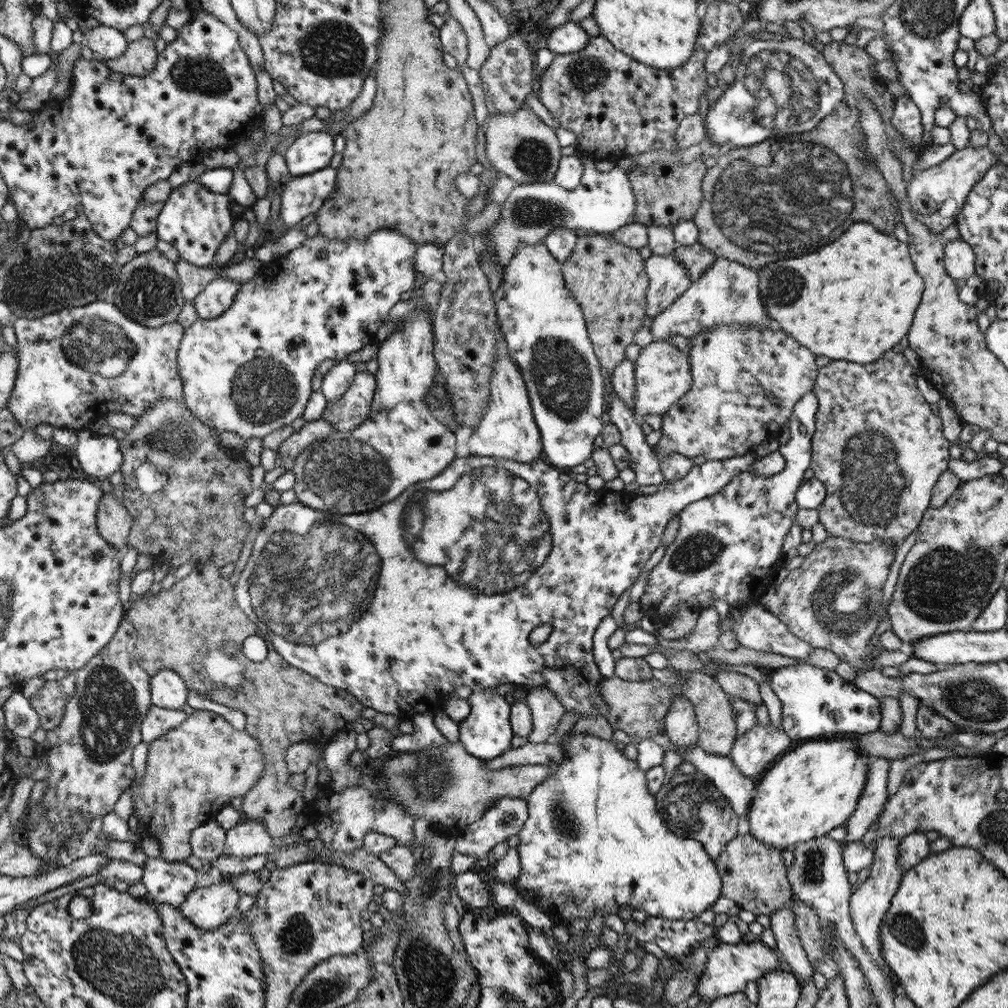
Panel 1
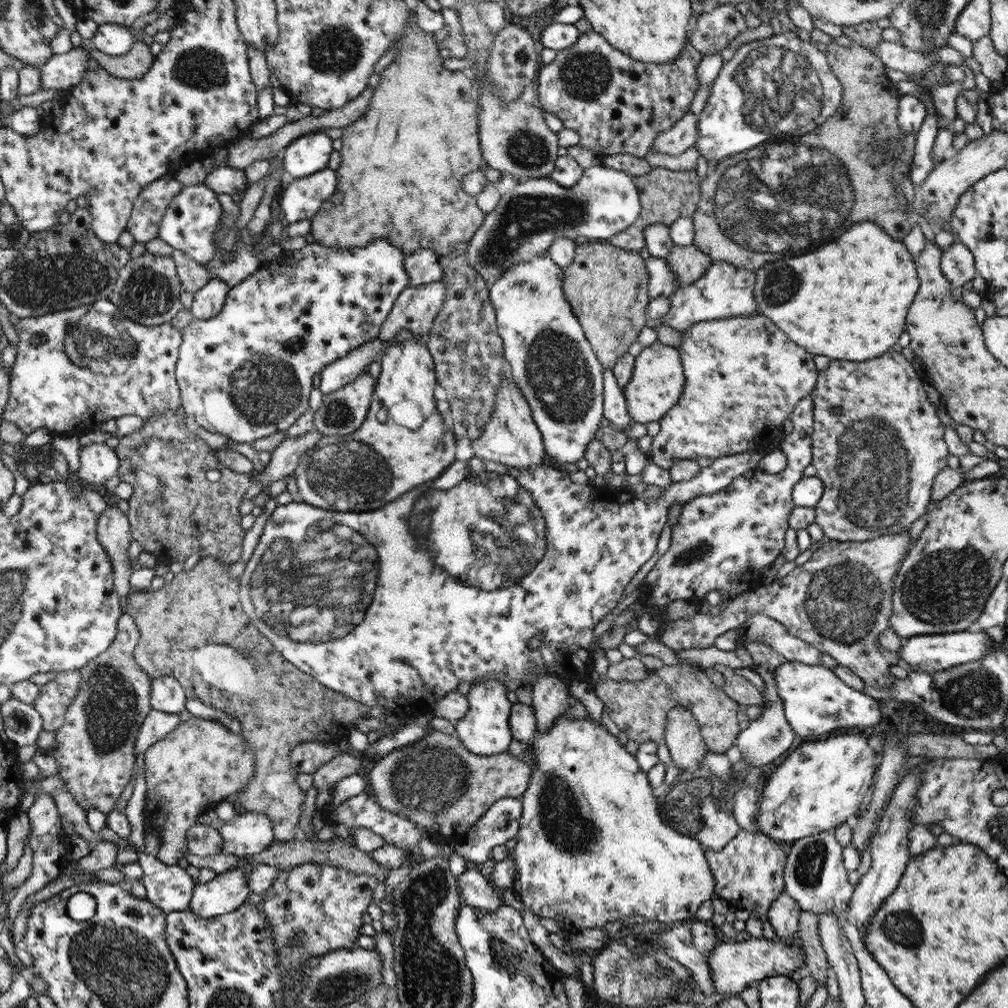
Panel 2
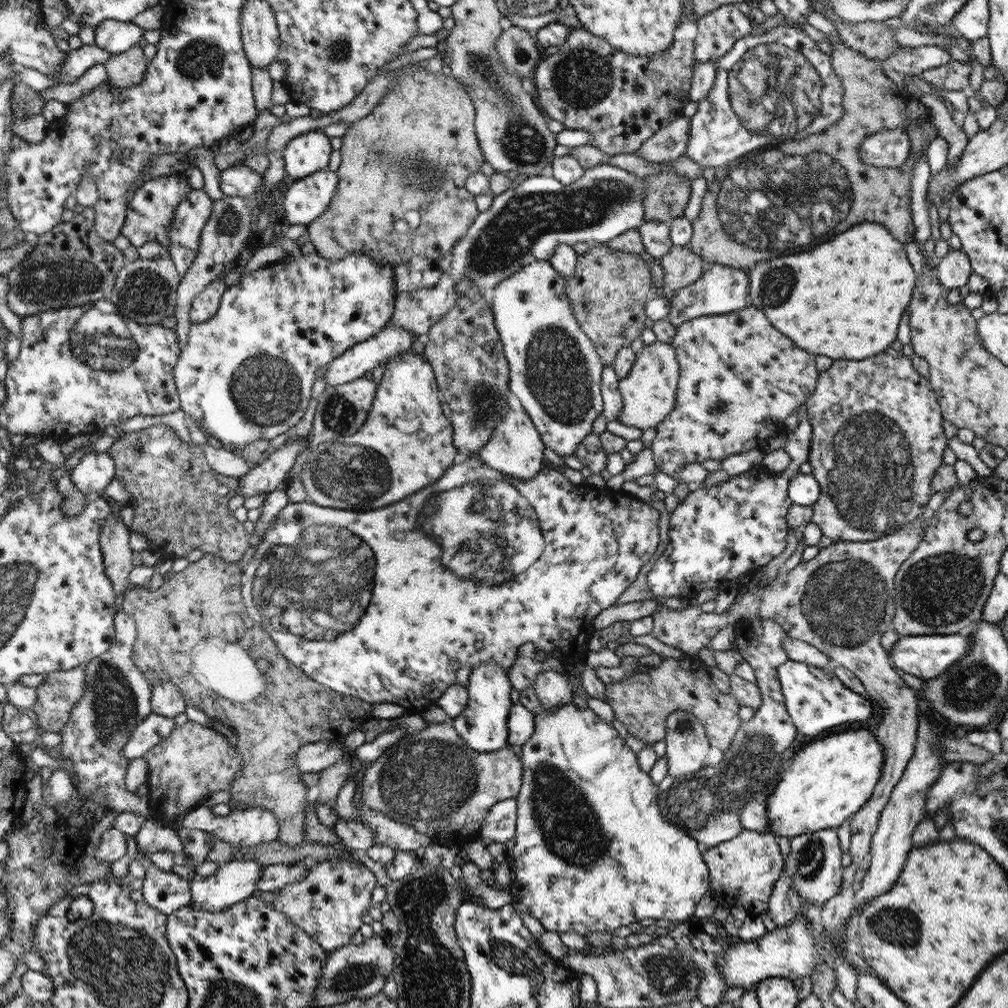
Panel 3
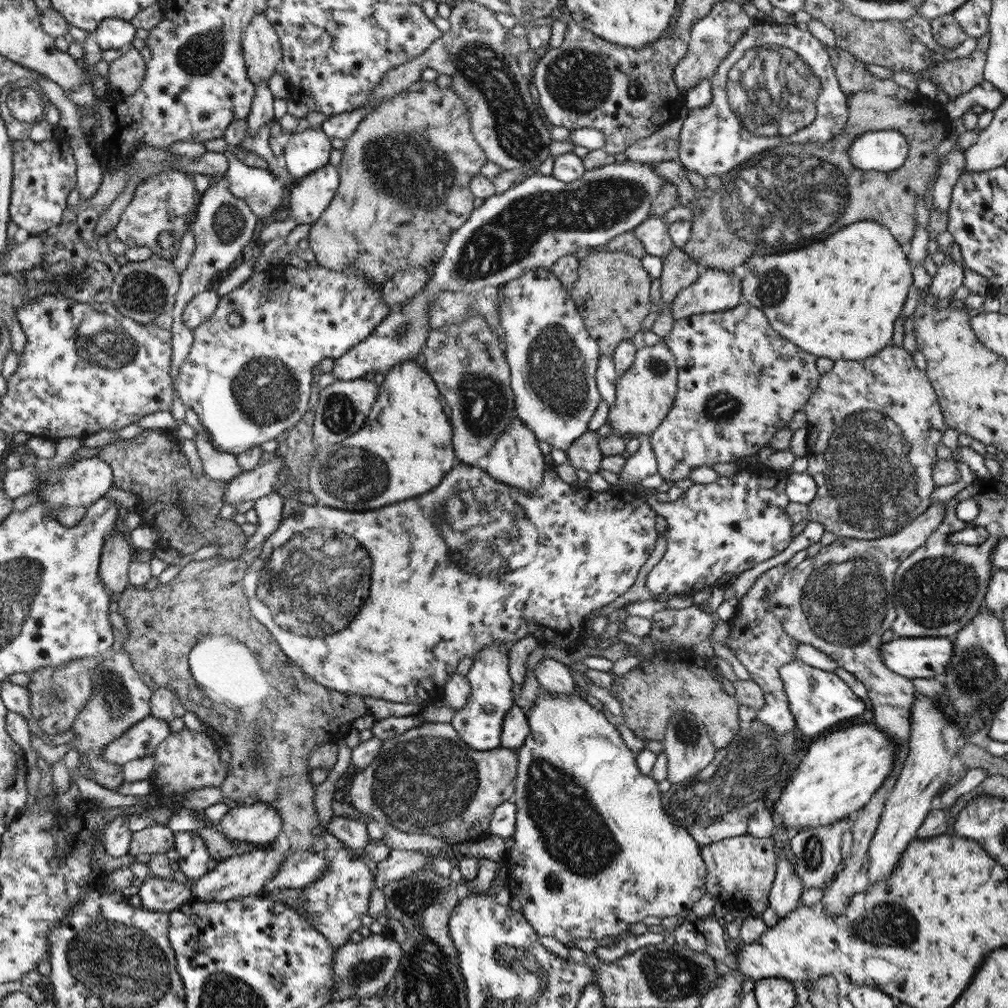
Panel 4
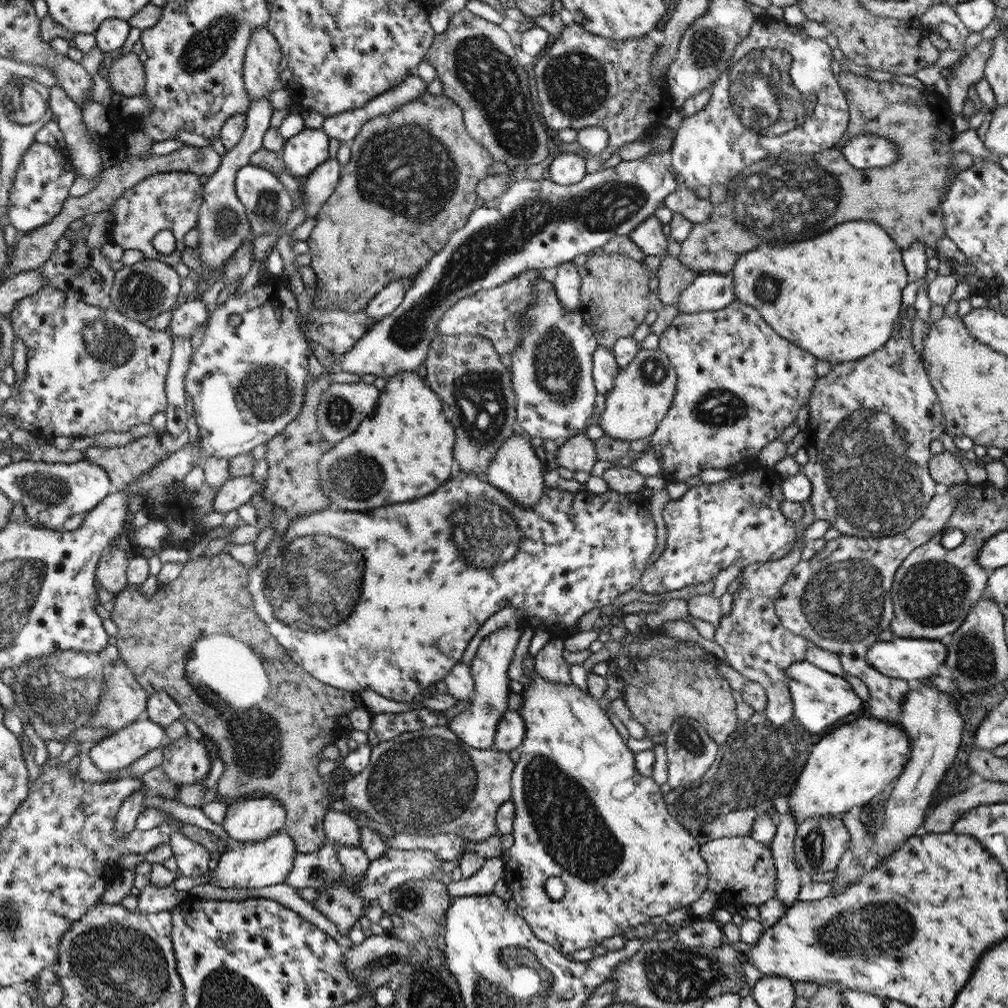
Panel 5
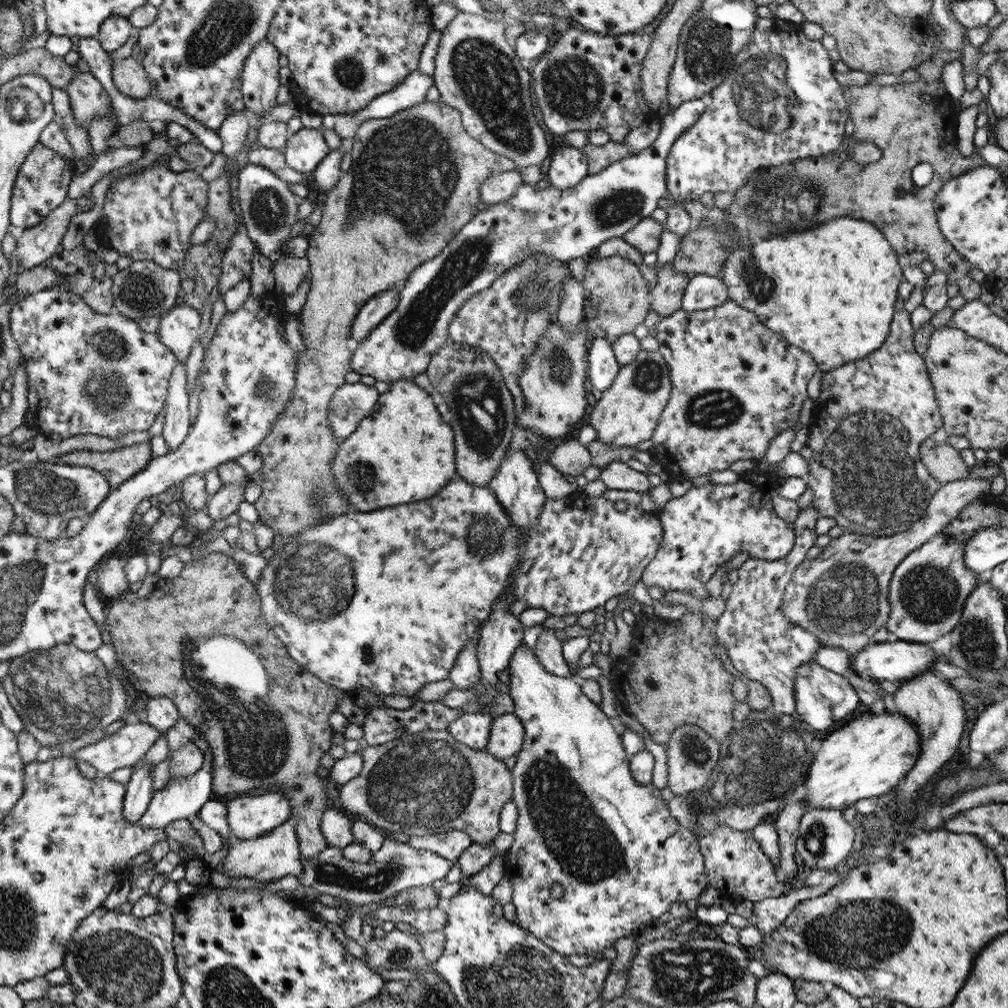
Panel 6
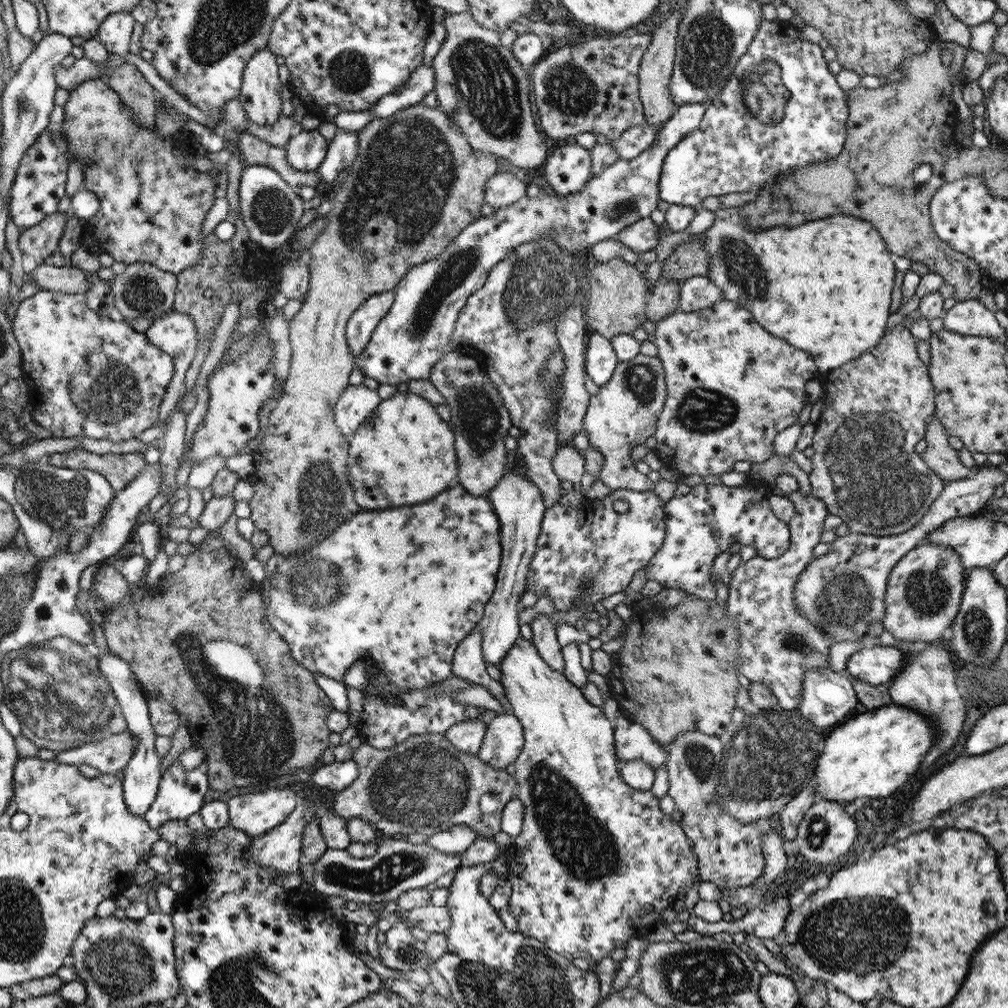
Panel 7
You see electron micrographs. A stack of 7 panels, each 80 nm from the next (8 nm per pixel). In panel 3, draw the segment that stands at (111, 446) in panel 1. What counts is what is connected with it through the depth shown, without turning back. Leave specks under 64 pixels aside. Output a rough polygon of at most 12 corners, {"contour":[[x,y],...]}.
{"contour":[[90,451],[71,470],[87,501],[116,477],[109,453]]}

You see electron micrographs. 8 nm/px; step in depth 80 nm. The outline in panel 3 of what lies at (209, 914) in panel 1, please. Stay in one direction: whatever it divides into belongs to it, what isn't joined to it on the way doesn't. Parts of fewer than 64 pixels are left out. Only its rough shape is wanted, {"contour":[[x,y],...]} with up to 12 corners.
{"contour":[[238,857],[190,880],[191,907],[220,912],[257,895],[265,866]]}

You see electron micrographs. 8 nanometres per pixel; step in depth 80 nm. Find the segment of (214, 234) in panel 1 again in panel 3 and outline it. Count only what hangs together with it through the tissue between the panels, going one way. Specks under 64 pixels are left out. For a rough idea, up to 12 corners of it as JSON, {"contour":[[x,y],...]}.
{"contour":[[193,188],[169,226],[171,244],[197,254],[212,212],[205,191]]}

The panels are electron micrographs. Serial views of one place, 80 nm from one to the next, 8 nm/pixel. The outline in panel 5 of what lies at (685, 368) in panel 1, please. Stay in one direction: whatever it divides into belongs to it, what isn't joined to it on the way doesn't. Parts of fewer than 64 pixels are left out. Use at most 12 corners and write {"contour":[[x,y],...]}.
{"contour":[[641,348],[615,378],[598,426],[647,441],[677,383],[659,348]]}

